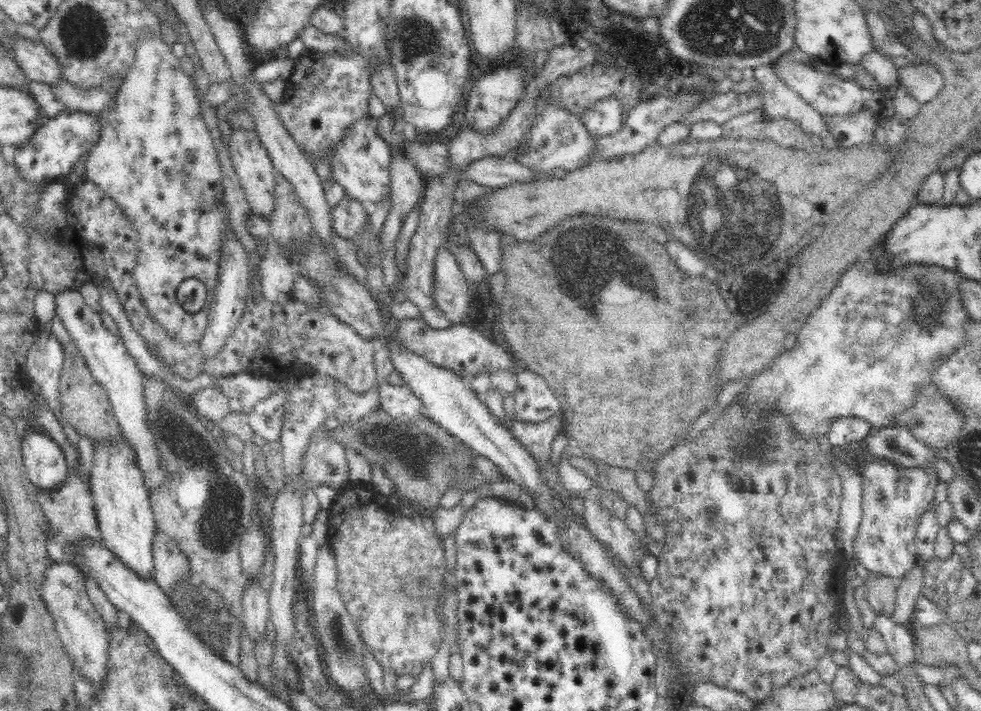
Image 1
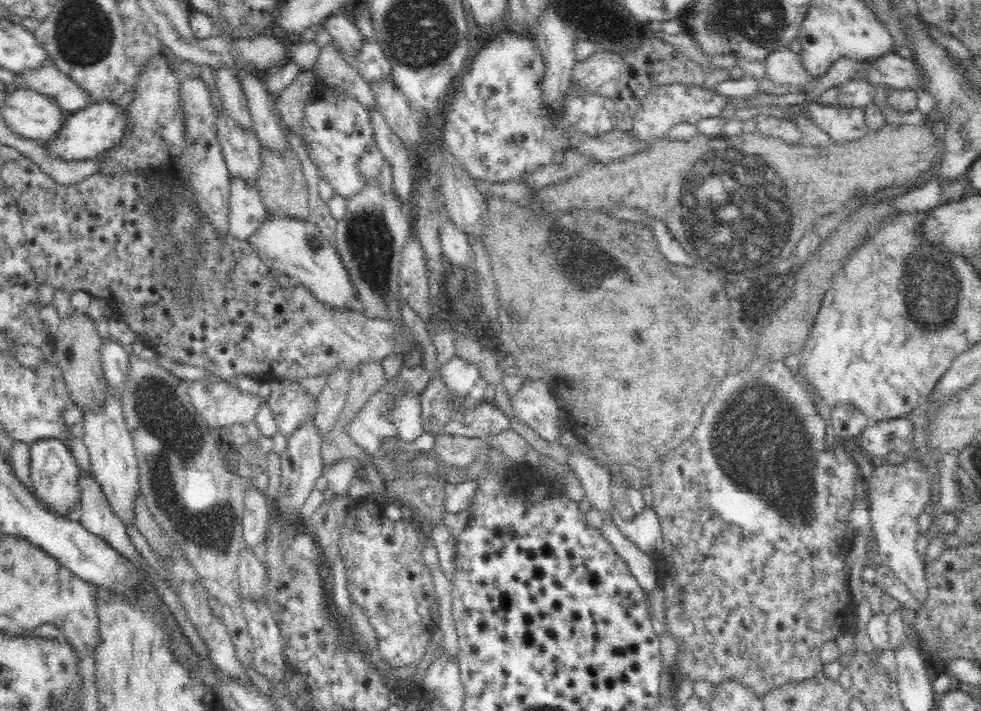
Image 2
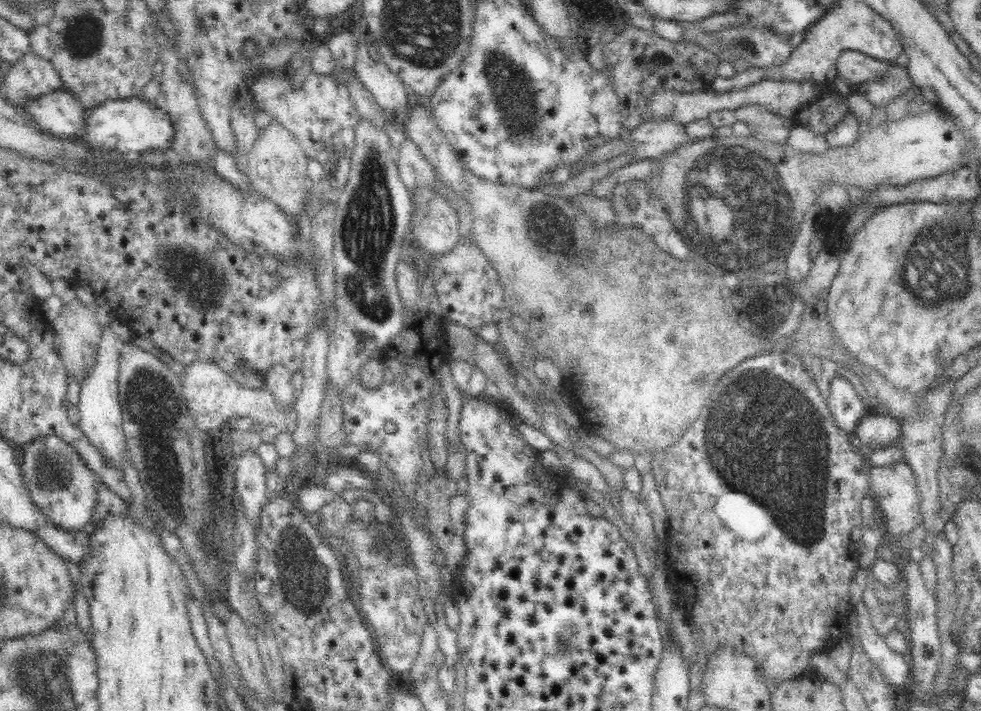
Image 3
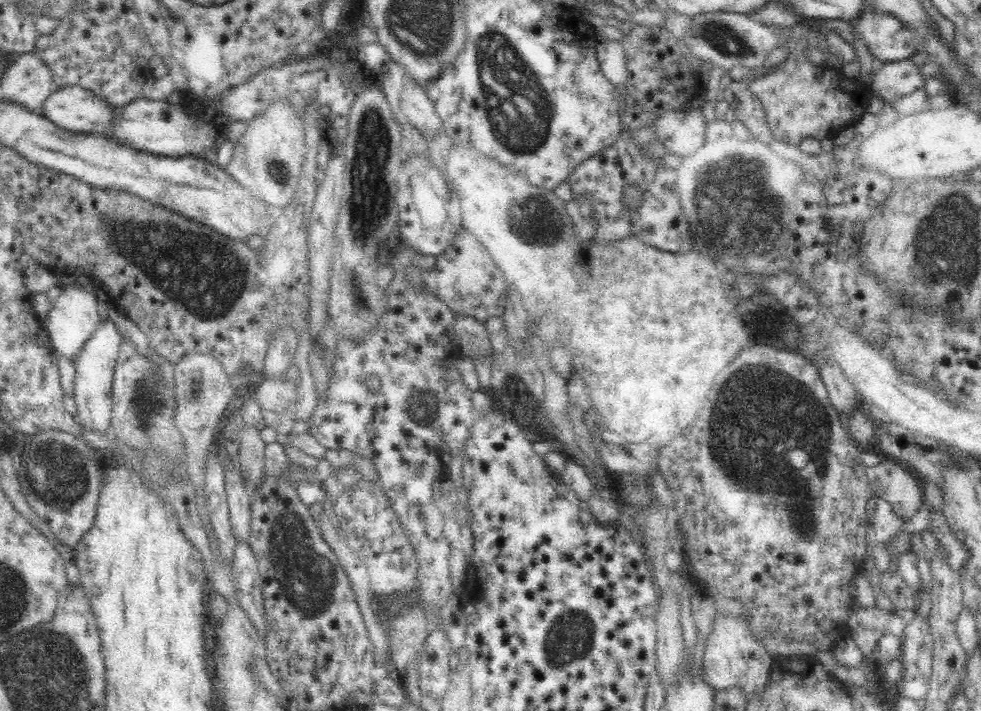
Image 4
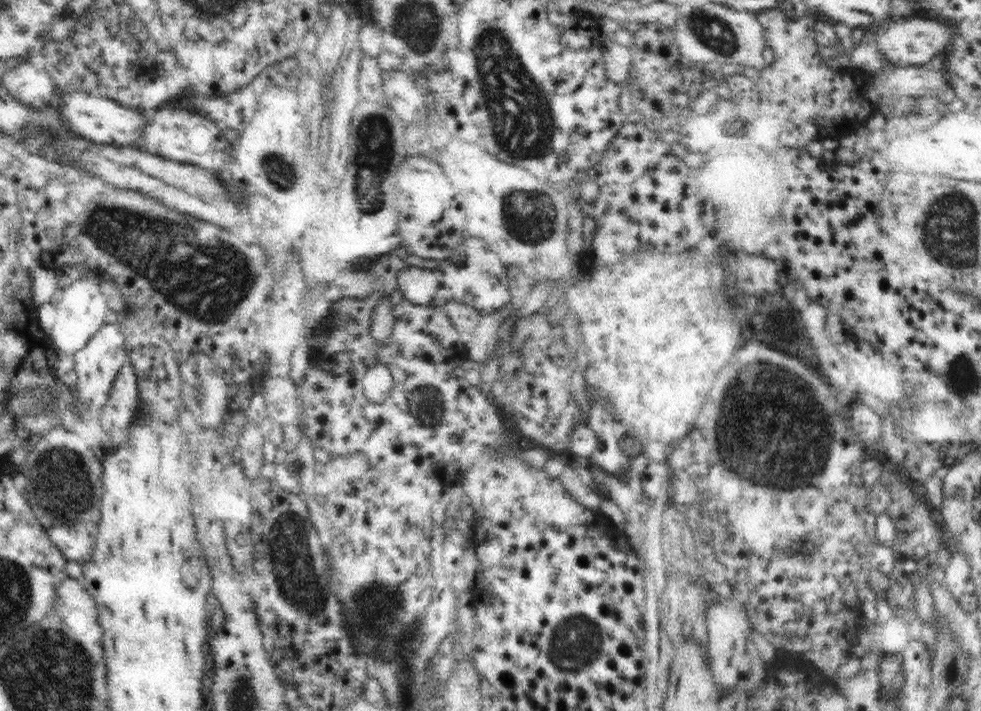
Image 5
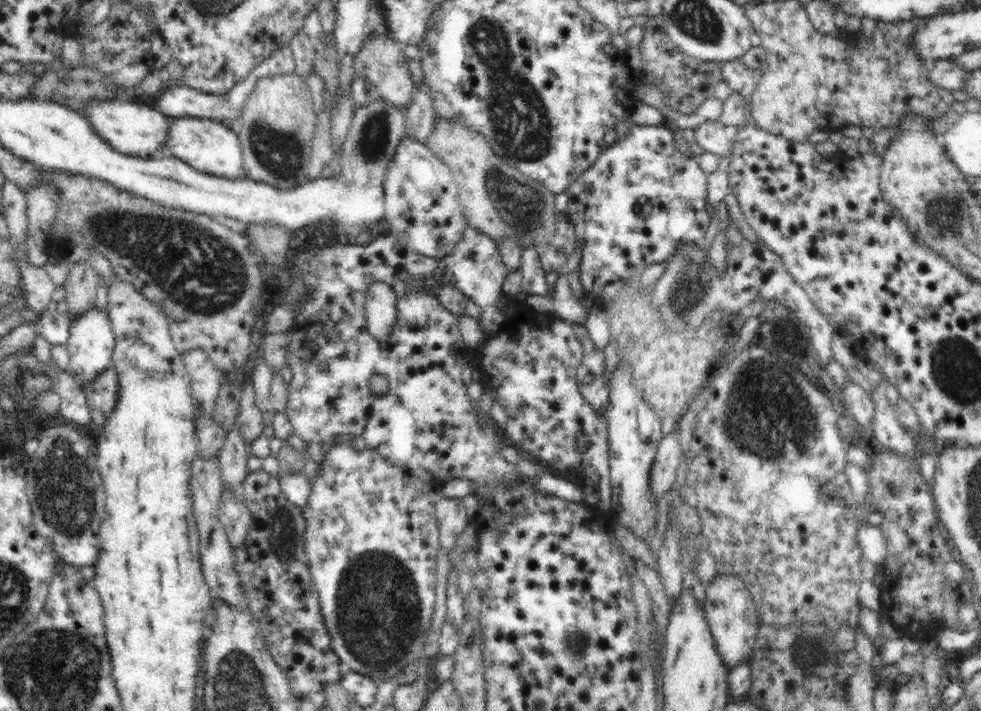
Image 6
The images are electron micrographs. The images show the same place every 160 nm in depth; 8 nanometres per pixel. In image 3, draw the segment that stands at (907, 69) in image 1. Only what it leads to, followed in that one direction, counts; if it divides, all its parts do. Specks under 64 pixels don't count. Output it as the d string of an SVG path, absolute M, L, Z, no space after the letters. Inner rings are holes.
M852 48L842 50L837 60L838 76L847 81L850 88L863 86L869 80L876 80L886 72L886 66L888 63Z

